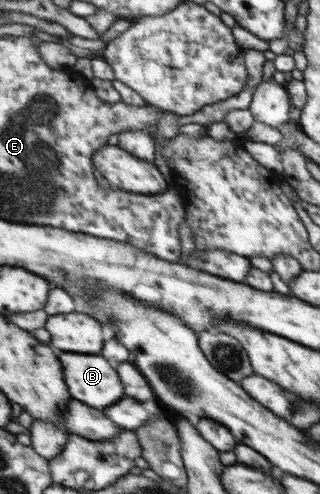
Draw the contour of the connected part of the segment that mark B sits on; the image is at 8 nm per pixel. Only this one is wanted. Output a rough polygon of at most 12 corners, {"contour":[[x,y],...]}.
{"contour":[[64,352],[74,398],[104,411],[124,398],[104,356]]}

